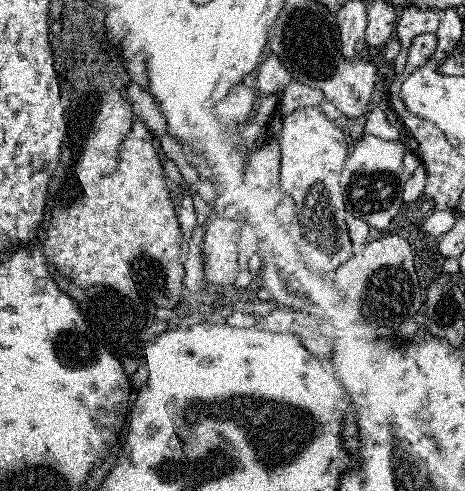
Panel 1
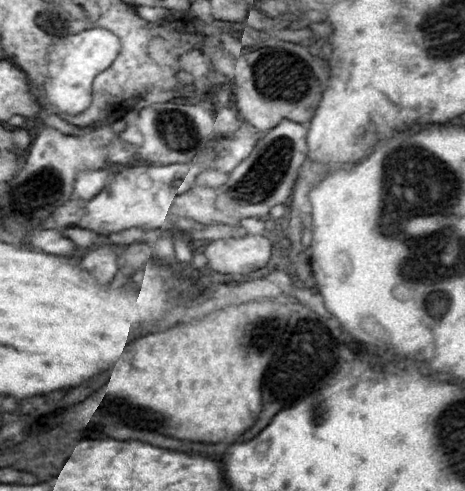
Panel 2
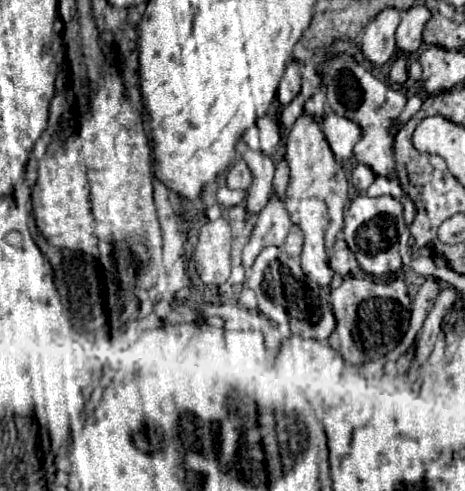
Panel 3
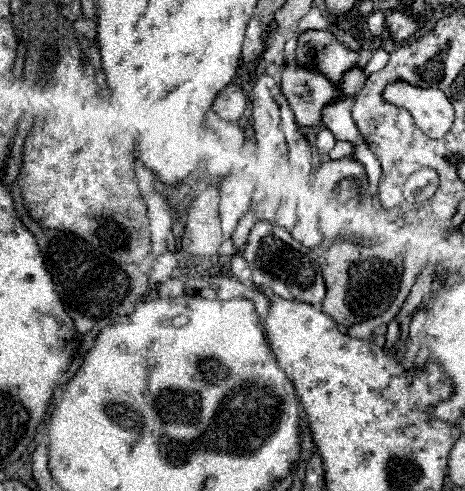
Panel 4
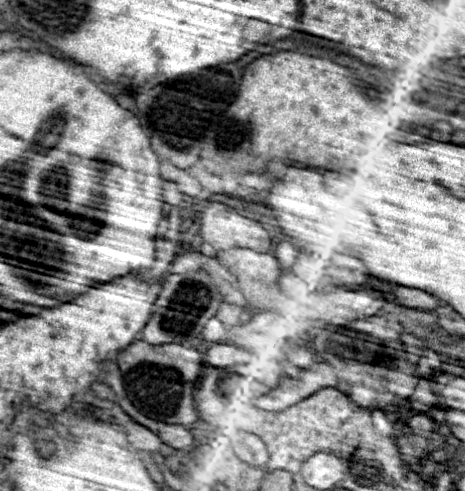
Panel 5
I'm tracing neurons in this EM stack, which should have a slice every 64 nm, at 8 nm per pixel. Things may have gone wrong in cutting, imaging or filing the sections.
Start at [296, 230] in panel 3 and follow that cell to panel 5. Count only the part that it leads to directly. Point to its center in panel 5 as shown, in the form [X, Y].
[231, 316]

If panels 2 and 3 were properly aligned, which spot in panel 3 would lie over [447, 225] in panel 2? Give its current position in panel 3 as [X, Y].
[225, 465]

